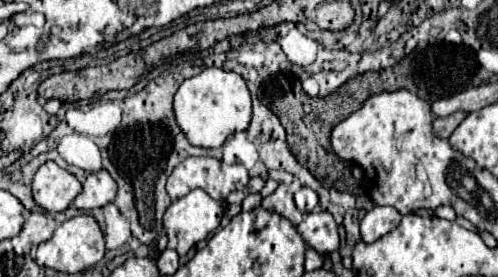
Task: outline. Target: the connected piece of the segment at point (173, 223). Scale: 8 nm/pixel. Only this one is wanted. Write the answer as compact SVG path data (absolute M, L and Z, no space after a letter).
M193 189L185 197L173 201L163 217L169 237L169 249L185 255L195 243L203 241L219 227L223 209L203 189Z

